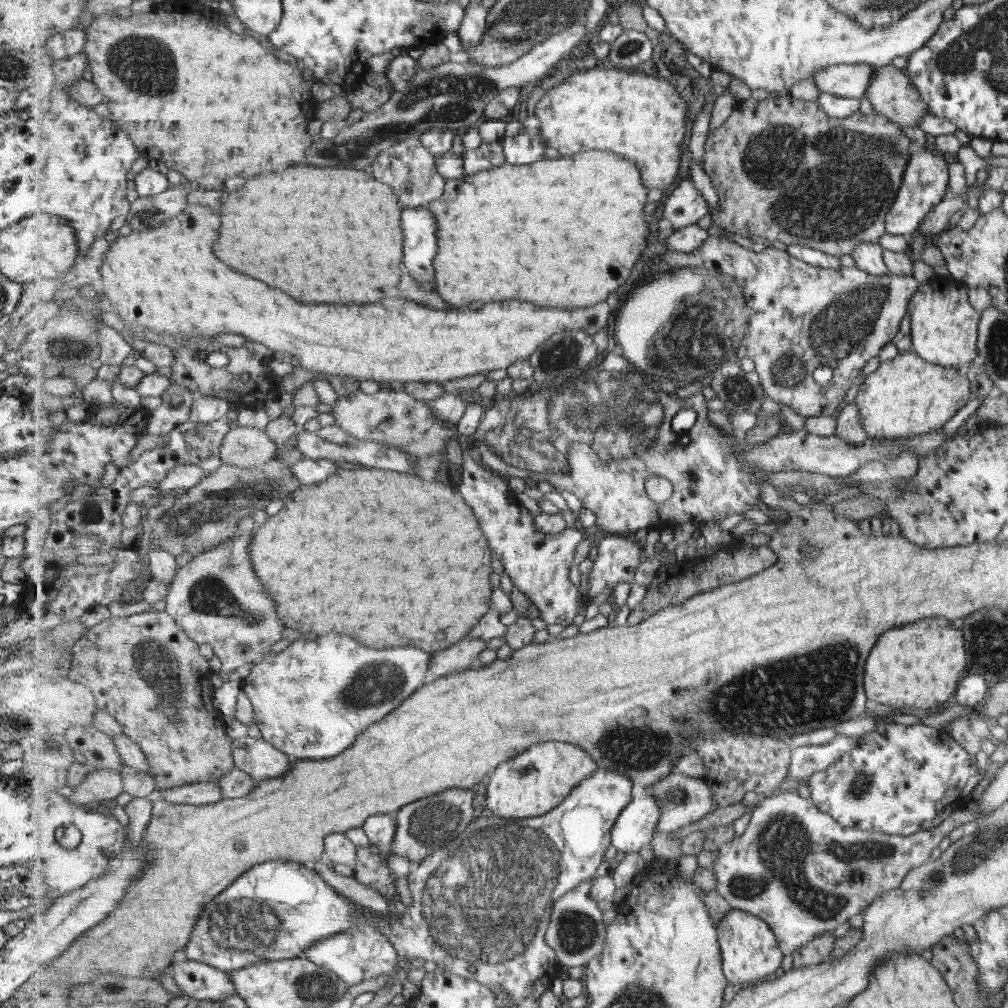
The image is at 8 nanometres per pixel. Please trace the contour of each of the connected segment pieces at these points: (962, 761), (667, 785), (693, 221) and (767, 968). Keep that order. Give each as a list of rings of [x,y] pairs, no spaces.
[[[887,723],[884,727],[884,734],[876,731],[865,733],[858,748],[846,753],[823,774],[808,779],[807,787],[812,799],[823,812],[831,814],[845,828],[909,836],[936,827],[958,807],[973,801],[971,790],[979,784],[984,771],[977,769],[974,756],[956,744],[949,732],[924,724],[909,726]]]
[[[671,772],[667,777],[652,786],[657,795],[652,793],[653,797],[659,800],[659,810],[661,810],[661,819],[657,825],[656,834],[665,834],[665,832],[675,833],[680,828],[699,821],[707,815],[713,814],[717,810],[717,802],[713,800],[713,788],[704,778],[692,777],[681,773]]]
[[[687,179],[679,181],[675,190],[668,196],[663,208],[663,218],[669,220],[672,228],[677,230],[696,225],[703,216],[710,215],[711,212],[712,209],[709,208],[709,202],[701,194],[701,190],[690,179]]]
[[[732,908],[718,923],[718,938],[722,950],[724,973],[737,989],[743,982],[759,983],[761,978],[781,968],[784,952],[780,949],[776,932],[767,921],[753,913]]]

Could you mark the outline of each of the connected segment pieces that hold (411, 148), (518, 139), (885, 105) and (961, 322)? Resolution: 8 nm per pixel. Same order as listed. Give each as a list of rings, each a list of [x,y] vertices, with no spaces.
[[[410,137],[381,151],[371,164],[373,176],[390,184],[401,200],[403,208],[427,208],[435,200],[444,196],[447,179],[438,172],[437,157],[423,145],[419,138]]]
[[[521,129],[512,138],[503,138],[499,145],[506,161],[513,165],[529,166],[545,159],[548,144],[541,129]]]
[[[893,65],[876,66],[867,98],[880,116],[898,127],[918,128],[921,116],[929,114],[927,104],[919,97],[915,85],[905,72]]]
[[[933,276],[924,284],[918,284],[911,297],[907,299],[907,314],[909,314],[909,336],[911,349],[924,361],[943,367],[965,368],[975,356],[975,340],[979,337],[979,311],[973,310],[968,303],[968,286],[952,278]]]

